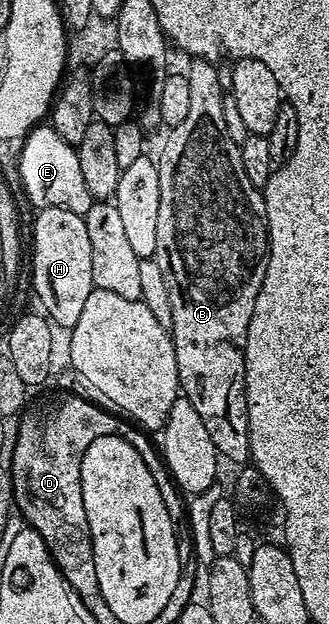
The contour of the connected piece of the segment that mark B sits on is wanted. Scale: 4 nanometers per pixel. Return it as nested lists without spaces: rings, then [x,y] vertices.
[[[194,60],[190,68],[185,69],[188,78],[190,101],[192,106],[185,116],[184,122],[173,125],[162,144],[162,153],[157,153],[156,163],[160,174],[160,219],[156,221],[156,250],[153,259],[157,260],[160,270],[164,274],[164,282],[168,282],[168,302],[172,302],[172,326],[168,329],[170,340],[176,350],[176,370],[178,371],[178,387],[196,406],[196,414],[204,418],[208,424],[208,434],[216,446],[219,457],[223,461],[231,460],[235,466],[242,466],[250,460],[250,428],[245,422],[238,424],[218,424],[221,420],[234,420],[246,415],[246,339],[248,338],[248,322],[252,322],[252,309],[256,307],[256,294],[260,294],[260,286],[264,282],[264,274],[270,257],[270,235],[266,229],[266,203],[260,188],[253,185],[244,174],[239,144],[228,138],[227,127],[224,122],[224,93],[219,85],[219,75],[213,63],[206,60]]]

